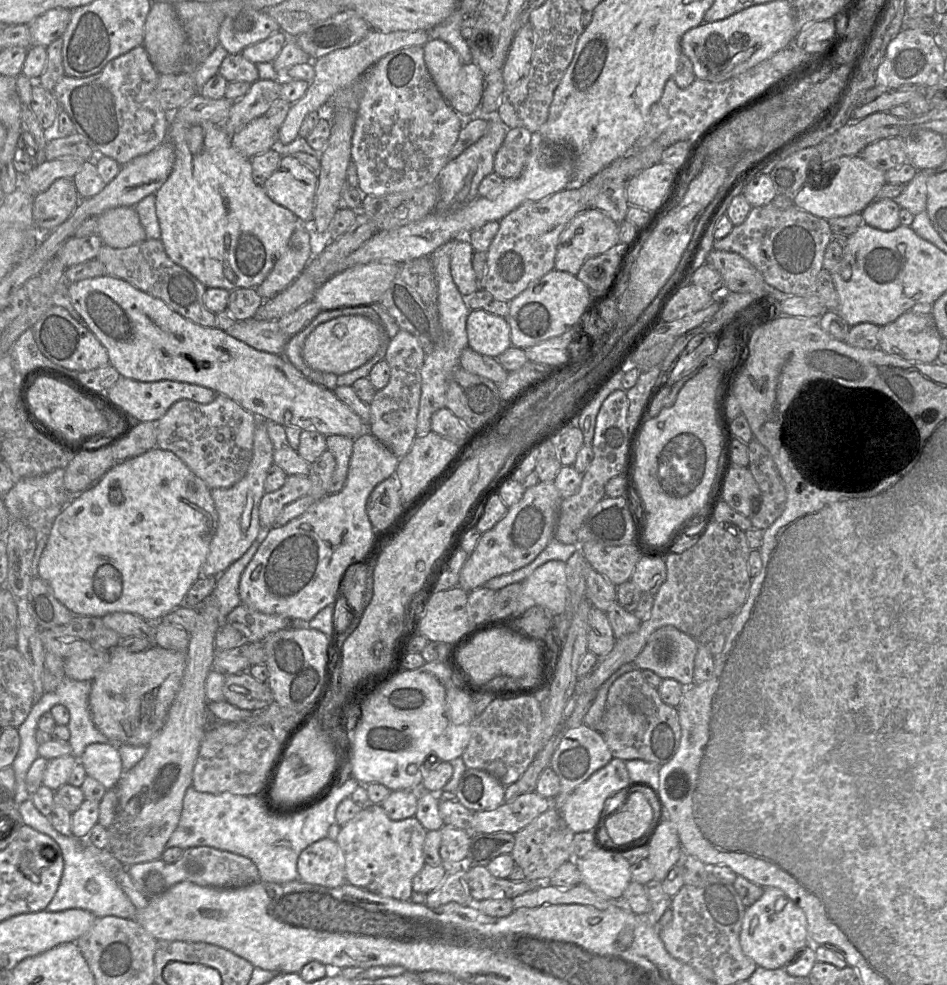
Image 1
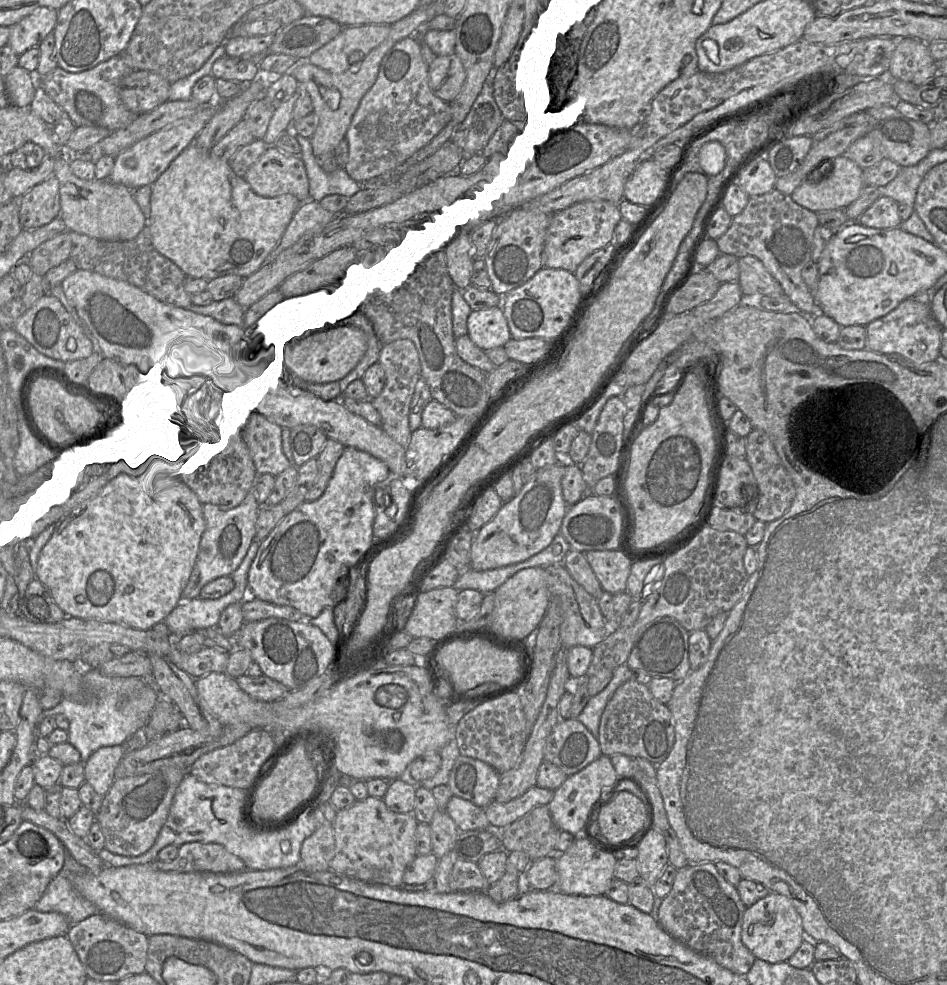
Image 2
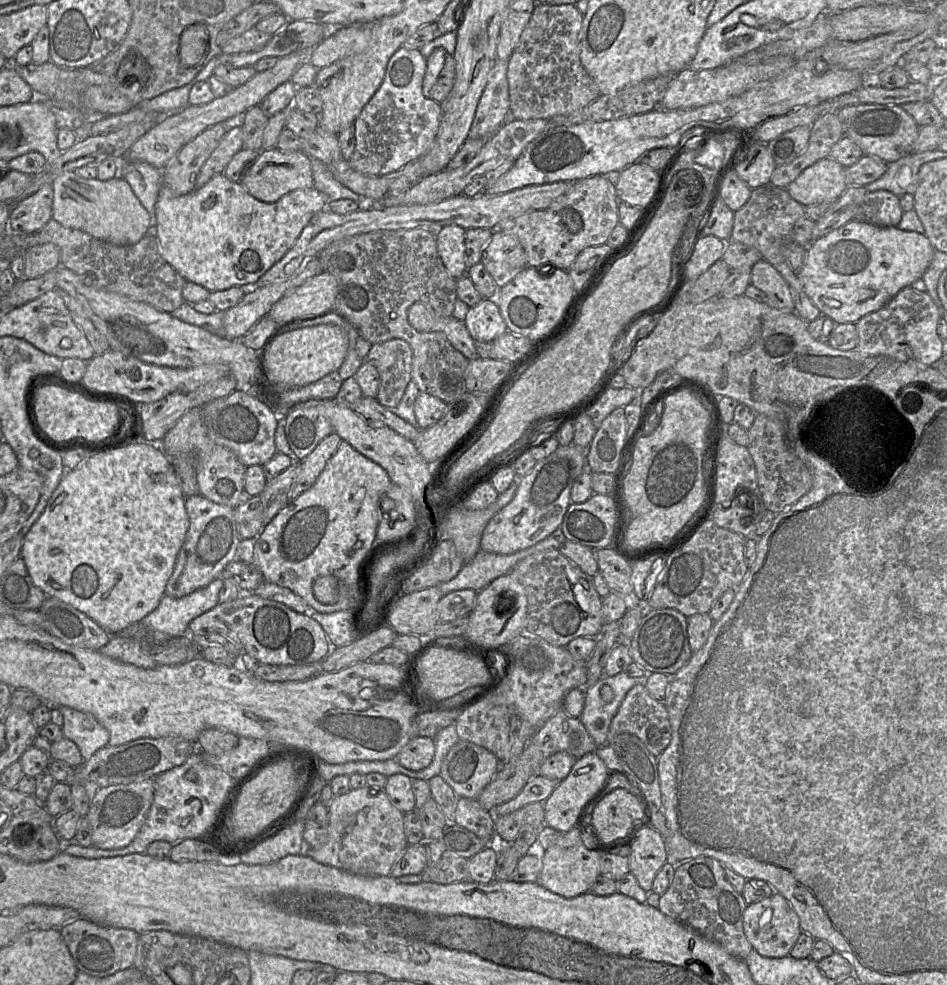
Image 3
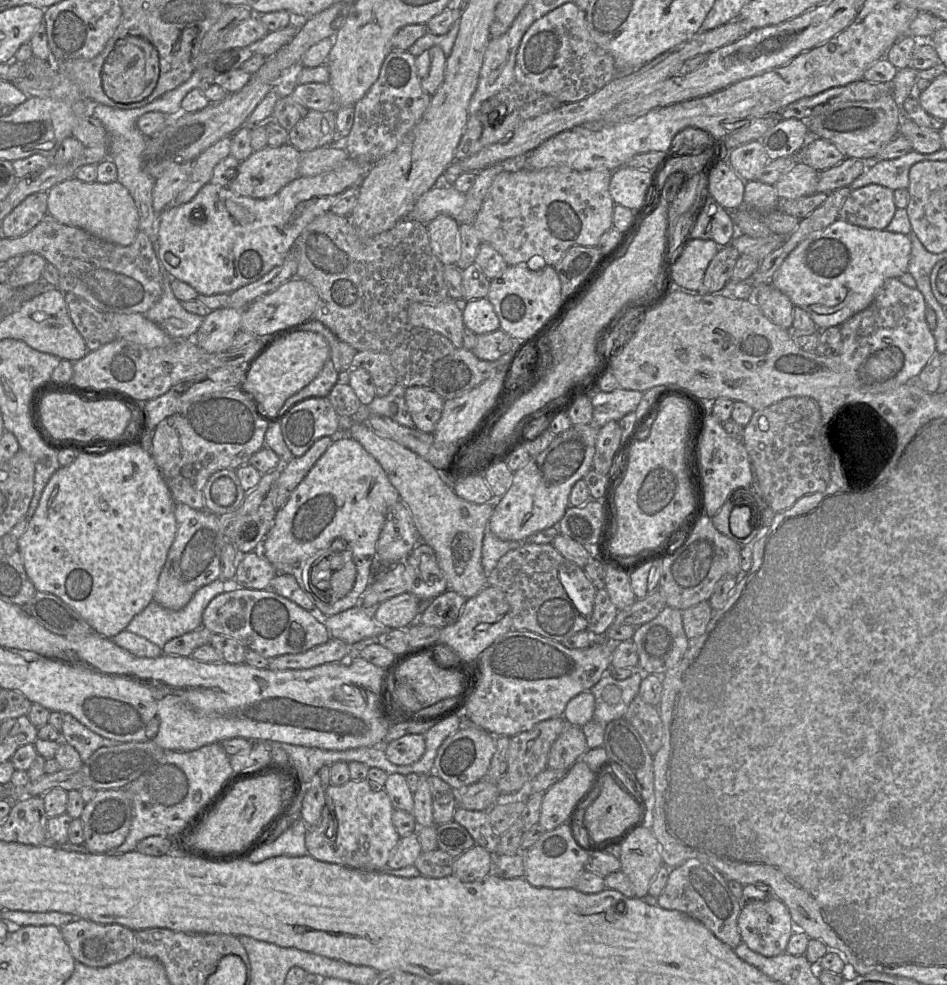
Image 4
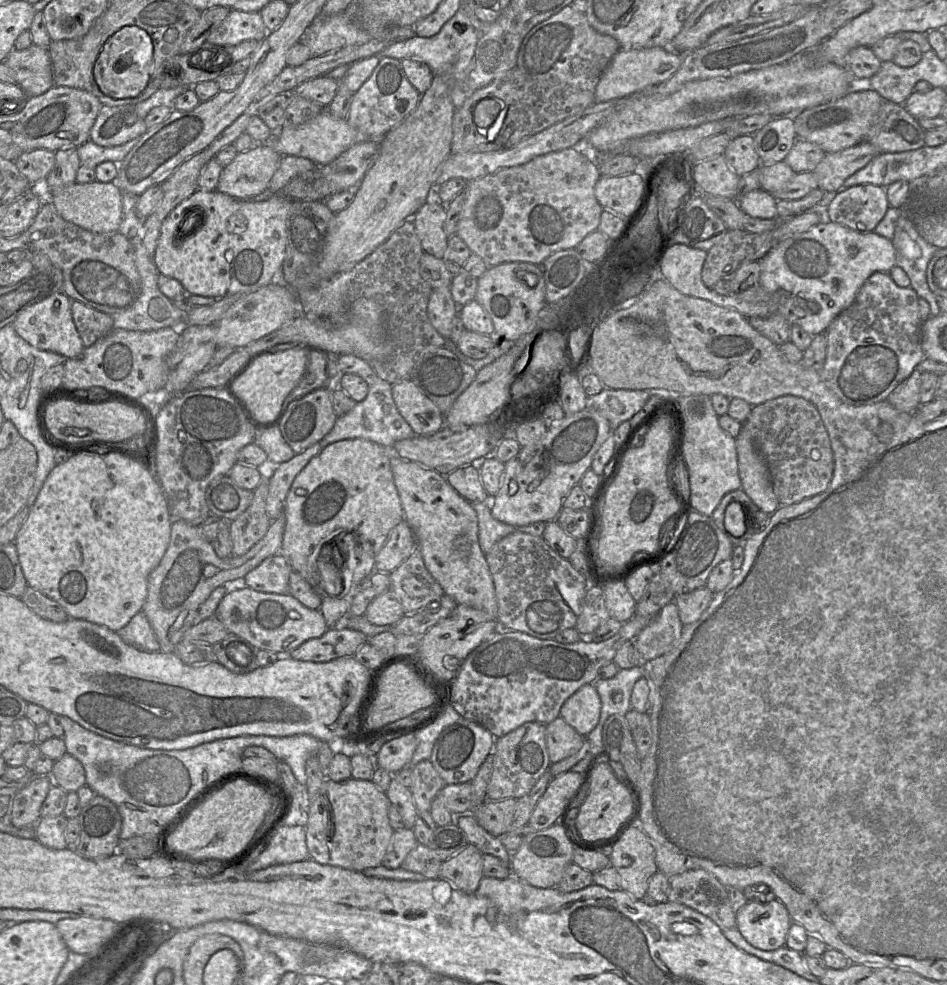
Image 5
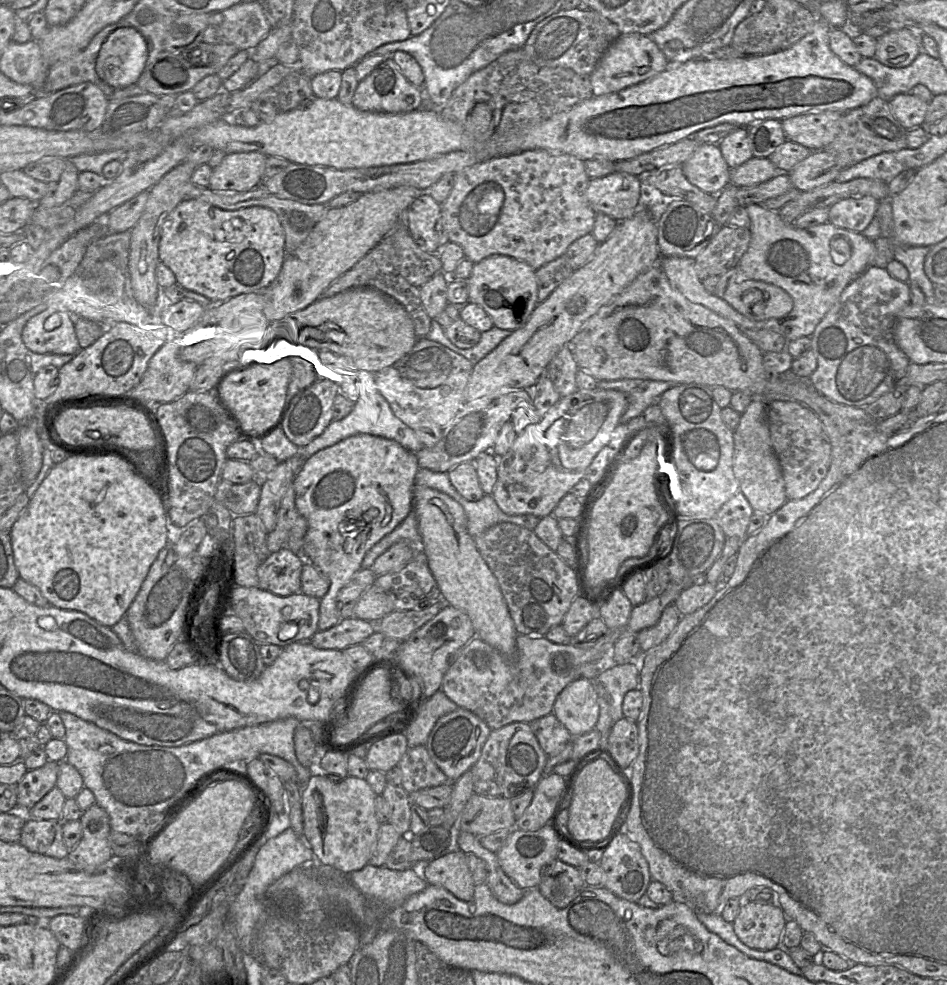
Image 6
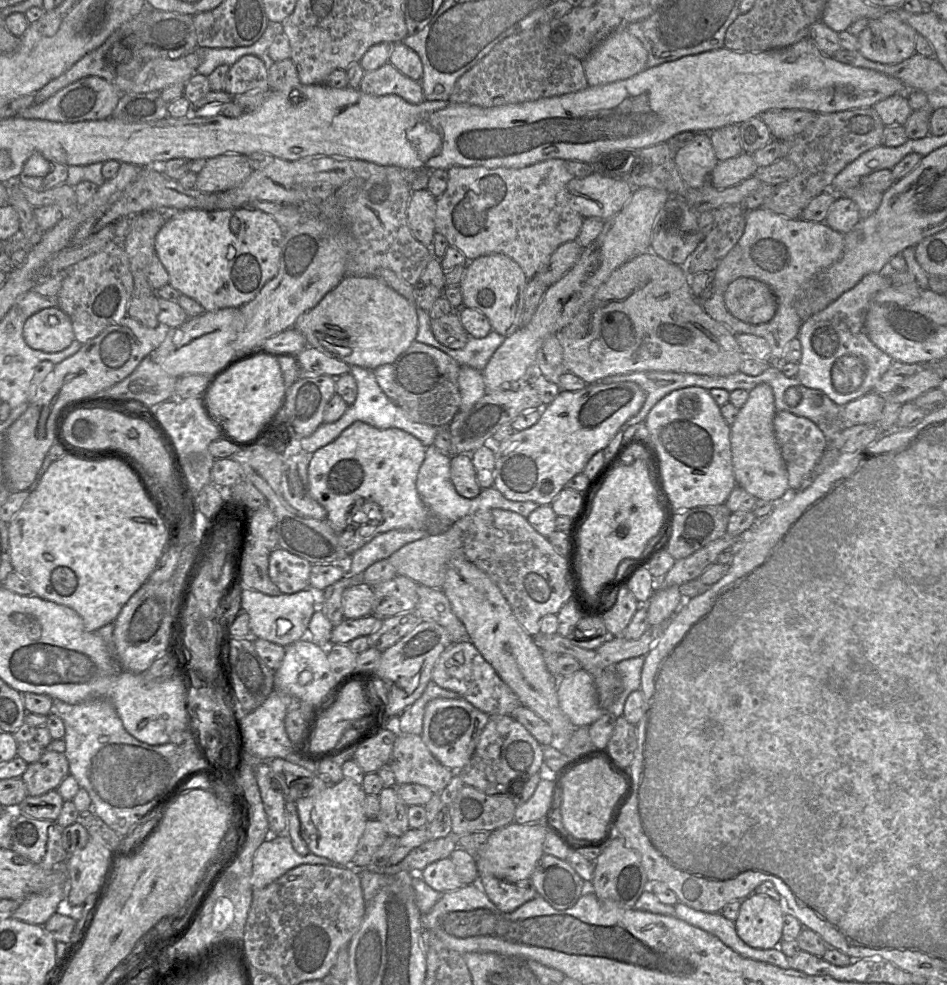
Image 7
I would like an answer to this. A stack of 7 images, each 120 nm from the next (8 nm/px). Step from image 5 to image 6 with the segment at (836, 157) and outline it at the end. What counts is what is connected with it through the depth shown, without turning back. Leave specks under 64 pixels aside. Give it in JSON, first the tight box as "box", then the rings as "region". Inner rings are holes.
{"box":[789,151,841,191],"region":[[[812,151],[789,173],[793,187],[800,191],[810,191],[834,182],[841,173],[835,158],[825,151]]]}

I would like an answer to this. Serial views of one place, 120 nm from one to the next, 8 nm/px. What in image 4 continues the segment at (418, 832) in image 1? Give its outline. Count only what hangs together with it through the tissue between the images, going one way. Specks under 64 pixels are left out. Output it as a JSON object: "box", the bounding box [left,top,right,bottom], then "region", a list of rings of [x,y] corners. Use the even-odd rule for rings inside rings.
{"box":[306,779,401,870],"region":[[[368,779],[349,780],[342,786],[328,786],[325,789],[325,806],[319,822],[308,828],[306,834],[308,855],[318,861],[351,869],[383,870],[401,838],[392,823],[393,811],[384,788],[374,785]]]}

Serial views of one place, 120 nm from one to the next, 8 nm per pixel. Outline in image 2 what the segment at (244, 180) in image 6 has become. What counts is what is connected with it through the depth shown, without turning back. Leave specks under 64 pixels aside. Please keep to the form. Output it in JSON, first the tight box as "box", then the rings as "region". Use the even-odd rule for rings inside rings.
{"box":[247,146,313,202],"region":[[[269,146],[249,171],[247,181],[265,198],[294,196],[303,202],[313,200],[304,160],[289,156],[276,146]]]}

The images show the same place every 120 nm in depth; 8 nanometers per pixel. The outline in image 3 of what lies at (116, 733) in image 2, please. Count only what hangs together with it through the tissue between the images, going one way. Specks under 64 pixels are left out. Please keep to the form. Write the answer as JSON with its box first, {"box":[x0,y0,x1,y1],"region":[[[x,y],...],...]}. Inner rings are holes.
{"box":[58,706,109,760],"region":[[[59,706],[58,709],[63,716],[63,737],[77,745],[84,760],[88,760],[97,750],[107,746],[109,731],[92,714],[68,706]]]}

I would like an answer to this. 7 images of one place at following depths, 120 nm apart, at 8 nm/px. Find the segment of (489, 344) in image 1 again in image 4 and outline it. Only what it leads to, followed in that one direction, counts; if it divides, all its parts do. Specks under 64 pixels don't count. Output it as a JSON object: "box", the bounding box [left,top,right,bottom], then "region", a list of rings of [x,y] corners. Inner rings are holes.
{"box":[462,297,500,335],"region":[[[487,297],[467,301],[462,316],[465,327],[476,335],[500,329],[498,316]]]}

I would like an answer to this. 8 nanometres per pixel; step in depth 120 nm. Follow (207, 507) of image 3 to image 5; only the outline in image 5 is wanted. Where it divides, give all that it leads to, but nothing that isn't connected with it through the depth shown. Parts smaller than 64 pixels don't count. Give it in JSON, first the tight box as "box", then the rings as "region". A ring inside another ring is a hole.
{"box":[142,519,267,652],"region":[[[173,519],[168,548],[158,566],[148,578],[148,593],[142,607],[160,644],[159,651],[174,652],[185,632],[196,623],[200,606],[219,586],[239,584],[244,576],[267,555],[257,549],[257,543],[245,554],[220,558],[199,526],[184,520]]]}

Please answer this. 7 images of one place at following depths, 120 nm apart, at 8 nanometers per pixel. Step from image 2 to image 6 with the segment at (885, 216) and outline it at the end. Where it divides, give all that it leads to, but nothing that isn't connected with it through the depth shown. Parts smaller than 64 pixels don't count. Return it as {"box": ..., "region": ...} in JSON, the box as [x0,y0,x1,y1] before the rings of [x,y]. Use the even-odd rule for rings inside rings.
{"box":[828,196,880,233],"region":[[[872,196],[846,198],[829,209],[828,222],[836,227],[862,233],[876,216],[880,201]]]}

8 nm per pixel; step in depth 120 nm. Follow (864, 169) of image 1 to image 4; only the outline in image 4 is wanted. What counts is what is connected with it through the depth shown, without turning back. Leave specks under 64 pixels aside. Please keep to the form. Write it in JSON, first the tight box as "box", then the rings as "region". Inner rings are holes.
{"box":[773,163,818,200],"region":[[[798,163],[773,186],[781,200],[811,196],[816,193],[818,173],[812,167]]]}

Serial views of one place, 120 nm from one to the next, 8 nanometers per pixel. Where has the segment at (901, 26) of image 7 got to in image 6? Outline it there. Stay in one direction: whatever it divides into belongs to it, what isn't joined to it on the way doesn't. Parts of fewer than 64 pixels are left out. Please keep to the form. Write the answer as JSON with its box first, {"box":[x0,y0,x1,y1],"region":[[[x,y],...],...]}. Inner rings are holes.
{"box":[874,27,921,68],"region":[[[895,27],[876,39],[874,59],[891,68],[902,68],[921,51],[919,33],[908,27]]]}

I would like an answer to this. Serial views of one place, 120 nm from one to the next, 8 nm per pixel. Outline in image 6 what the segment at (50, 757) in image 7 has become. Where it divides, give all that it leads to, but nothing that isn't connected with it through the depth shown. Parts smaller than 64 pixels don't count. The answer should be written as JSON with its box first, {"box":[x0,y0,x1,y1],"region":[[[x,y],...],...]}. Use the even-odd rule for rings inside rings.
{"box":[16,761,59,812],"region":[[[47,761],[45,765],[28,770],[17,783],[16,811],[29,812],[49,791],[56,787],[59,763]]]}

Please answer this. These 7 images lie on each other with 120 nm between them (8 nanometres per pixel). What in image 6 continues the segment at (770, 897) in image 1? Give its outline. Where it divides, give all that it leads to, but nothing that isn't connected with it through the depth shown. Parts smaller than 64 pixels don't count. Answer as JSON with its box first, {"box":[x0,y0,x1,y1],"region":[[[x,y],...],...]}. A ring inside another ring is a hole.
{"box":[733,901,787,951],"region":[[[744,901],[733,928],[739,940],[749,948],[770,951],[782,945],[787,920],[778,905]]]}

